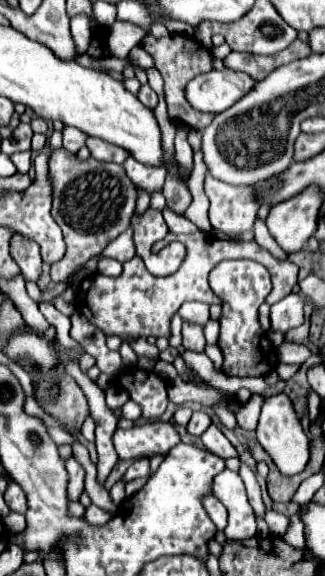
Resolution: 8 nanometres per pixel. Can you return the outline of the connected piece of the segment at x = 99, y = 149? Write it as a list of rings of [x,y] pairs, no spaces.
[[[89,136],[85,146],[89,148],[91,156],[95,160],[101,160],[101,162],[115,162],[115,164],[123,164],[125,158],[127,158],[127,150],[115,146],[115,144],[109,144],[109,142],[103,142],[99,138],[93,138]]]

